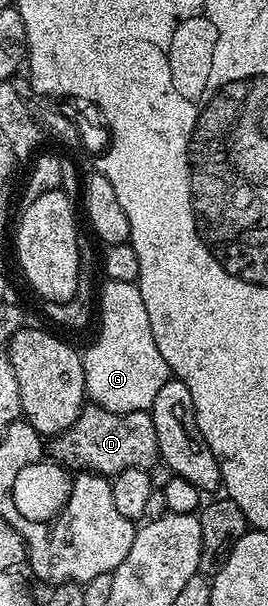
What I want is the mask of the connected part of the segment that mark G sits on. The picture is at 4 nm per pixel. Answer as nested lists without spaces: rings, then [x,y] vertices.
[[[107,280],[103,288],[103,317],[99,320],[99,337],[88,352],[82,353],[86,395],[98,407],[110,412],[146,412],[157,398],[161,386],[169,379],[169,369],[157,342],[153,342],[153,329],[149,326],[149,314],[145,314],[145,302],[141,298],[138,283],[113,282]]]

